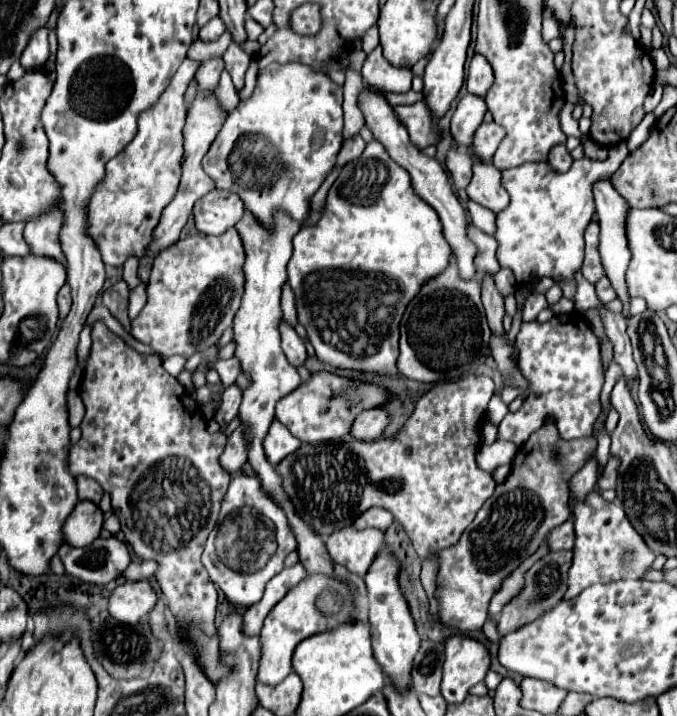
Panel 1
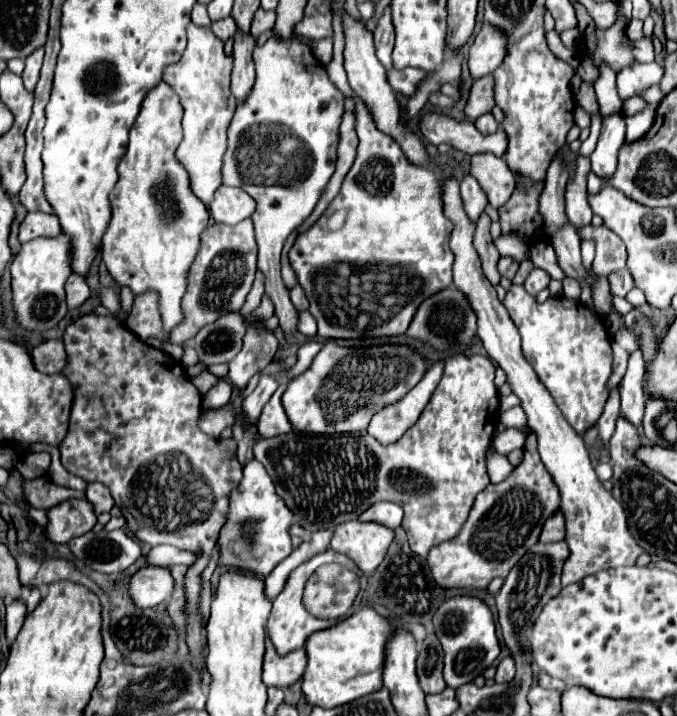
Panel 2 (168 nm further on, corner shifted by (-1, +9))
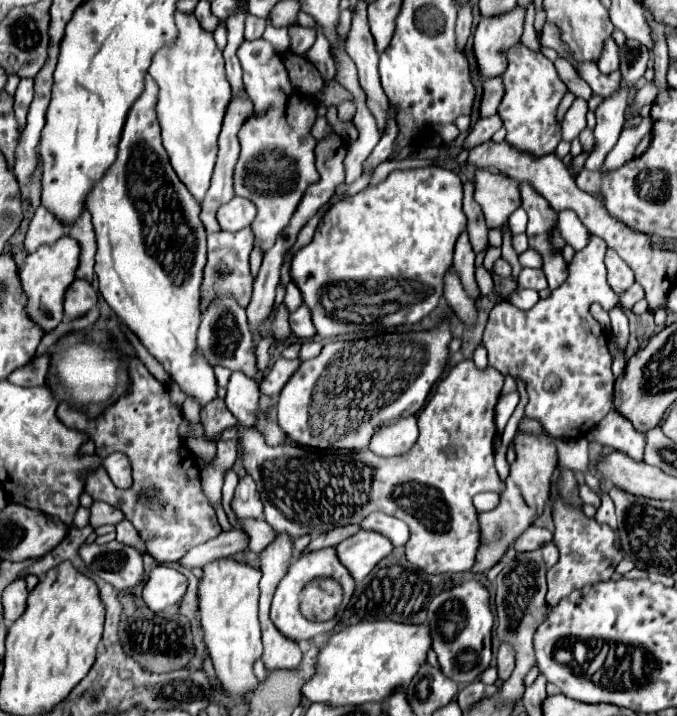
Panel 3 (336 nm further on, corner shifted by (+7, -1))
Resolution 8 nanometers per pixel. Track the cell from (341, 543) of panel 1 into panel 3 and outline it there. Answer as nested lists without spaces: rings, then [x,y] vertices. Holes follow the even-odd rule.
[[[360,530],[336,546],[338,560],[356,582],[364,580],[372,568],[392,552],[392,544],[378,532]]]

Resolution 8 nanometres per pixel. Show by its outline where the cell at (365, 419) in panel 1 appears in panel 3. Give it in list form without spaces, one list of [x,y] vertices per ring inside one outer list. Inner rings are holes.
[[[406,416],[390,426],[378,428],[374,432],[368,448],[376,456],[396,456],[396,454],[404,454],[408,448],[412,448],[416,438],[418,438],[416,416]]]

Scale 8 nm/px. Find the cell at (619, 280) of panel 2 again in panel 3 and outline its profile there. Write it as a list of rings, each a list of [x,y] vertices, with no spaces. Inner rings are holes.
[[[632,284],[632,286],[630,286],[626,292],[622,292],[618,298],[620,298],[620,308],[630,310],[638,300],[644,298],[644,290],[640,288],[640,284]]]

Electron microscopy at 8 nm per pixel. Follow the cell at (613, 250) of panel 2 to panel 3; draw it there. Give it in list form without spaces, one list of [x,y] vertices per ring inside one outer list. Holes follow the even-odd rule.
[[[610,248],[606,250],[606,268],[608,268],[608,284],[616,294],[628,290],[634,284],[634,272]]]

